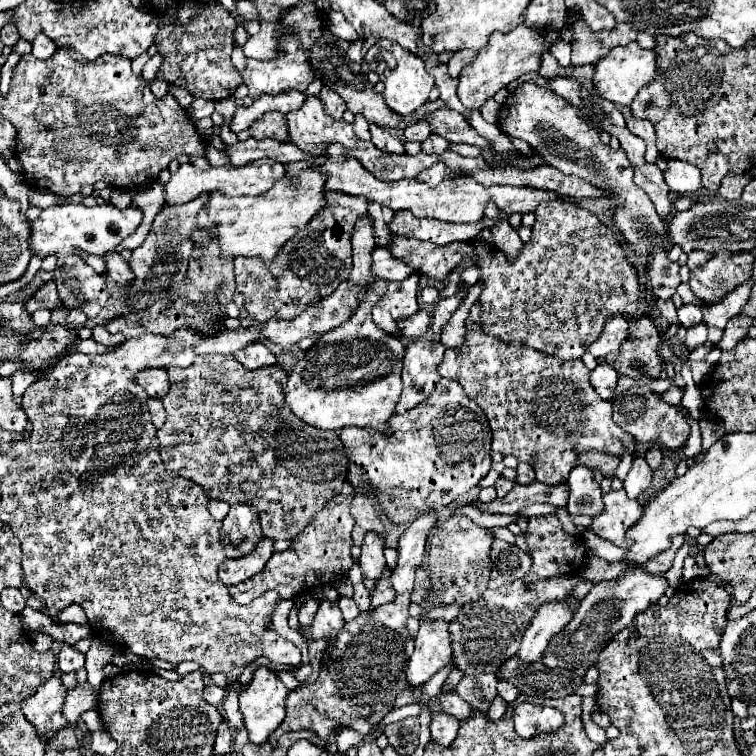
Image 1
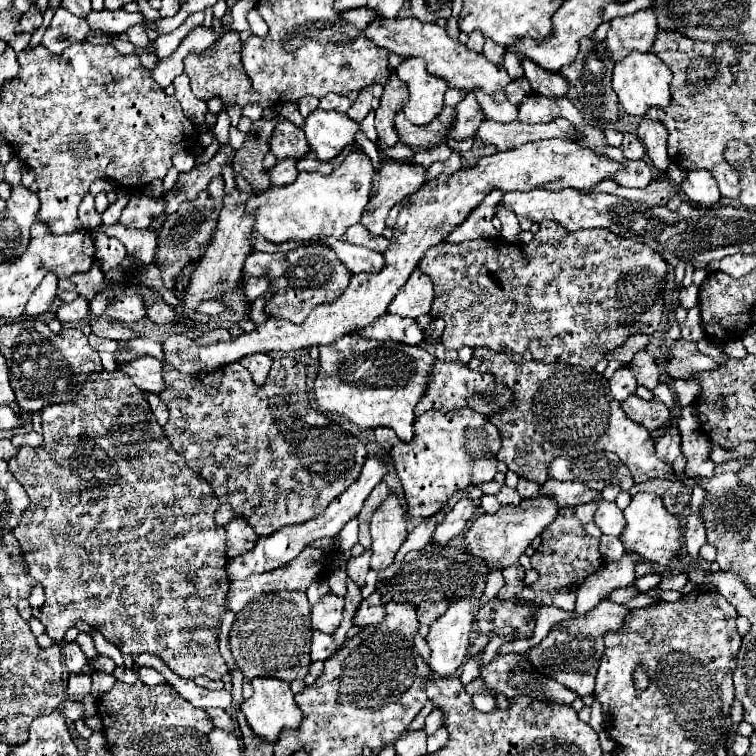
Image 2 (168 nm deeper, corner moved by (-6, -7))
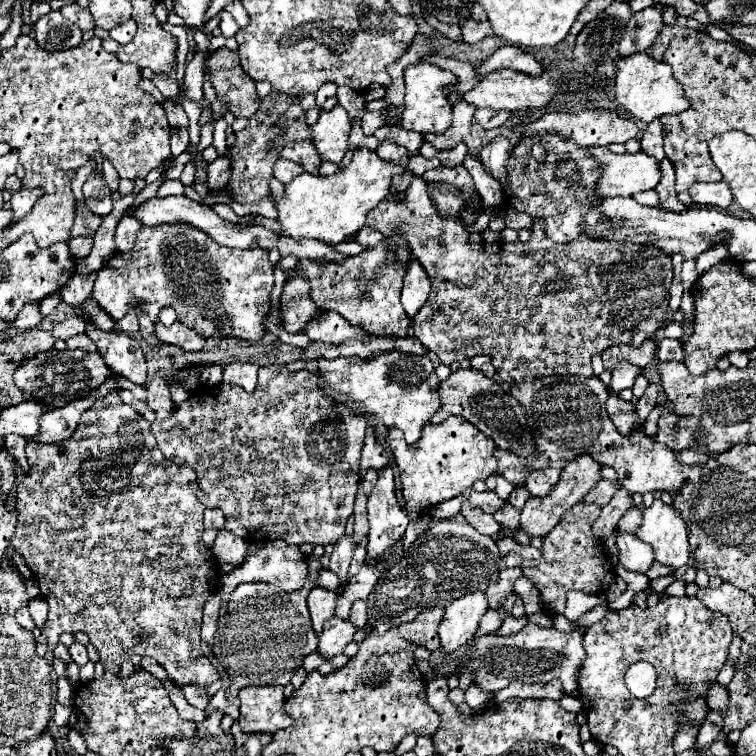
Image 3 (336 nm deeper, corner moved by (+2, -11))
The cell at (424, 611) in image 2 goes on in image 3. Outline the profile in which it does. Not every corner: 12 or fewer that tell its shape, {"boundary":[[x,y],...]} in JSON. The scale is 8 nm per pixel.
{"boundary":[[443,608],[421,612],[399,634],[429,652],[439,648]]}

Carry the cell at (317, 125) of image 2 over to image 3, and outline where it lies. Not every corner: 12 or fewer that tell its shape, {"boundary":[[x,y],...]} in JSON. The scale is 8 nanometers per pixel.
{"boundary":[[335,104],[323,110],[313,144],[323,160],[339,164],[349,150],[351,118]]}

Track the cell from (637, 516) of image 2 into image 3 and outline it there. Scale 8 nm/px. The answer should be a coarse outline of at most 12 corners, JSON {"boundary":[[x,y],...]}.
{"boundary":[[655,500],[635,534],[665,566],[689,564],[687,524]]}

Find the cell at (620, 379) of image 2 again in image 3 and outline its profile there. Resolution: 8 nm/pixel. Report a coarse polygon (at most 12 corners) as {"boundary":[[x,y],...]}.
{"boundary":[[619,362],[613,370],[611,394],[633,388],[643,368]]}

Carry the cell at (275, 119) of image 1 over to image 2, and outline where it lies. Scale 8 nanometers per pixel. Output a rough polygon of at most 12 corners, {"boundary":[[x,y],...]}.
{"boundary":[[289,120],[275,126],[269,148],[277,160],[309,152],[303,130]]}

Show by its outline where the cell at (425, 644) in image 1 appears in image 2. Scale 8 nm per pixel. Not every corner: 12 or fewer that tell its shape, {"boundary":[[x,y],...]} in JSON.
{"boundary":[[453,602],[427,634],[433,678],[465,662],[475,606]]}

